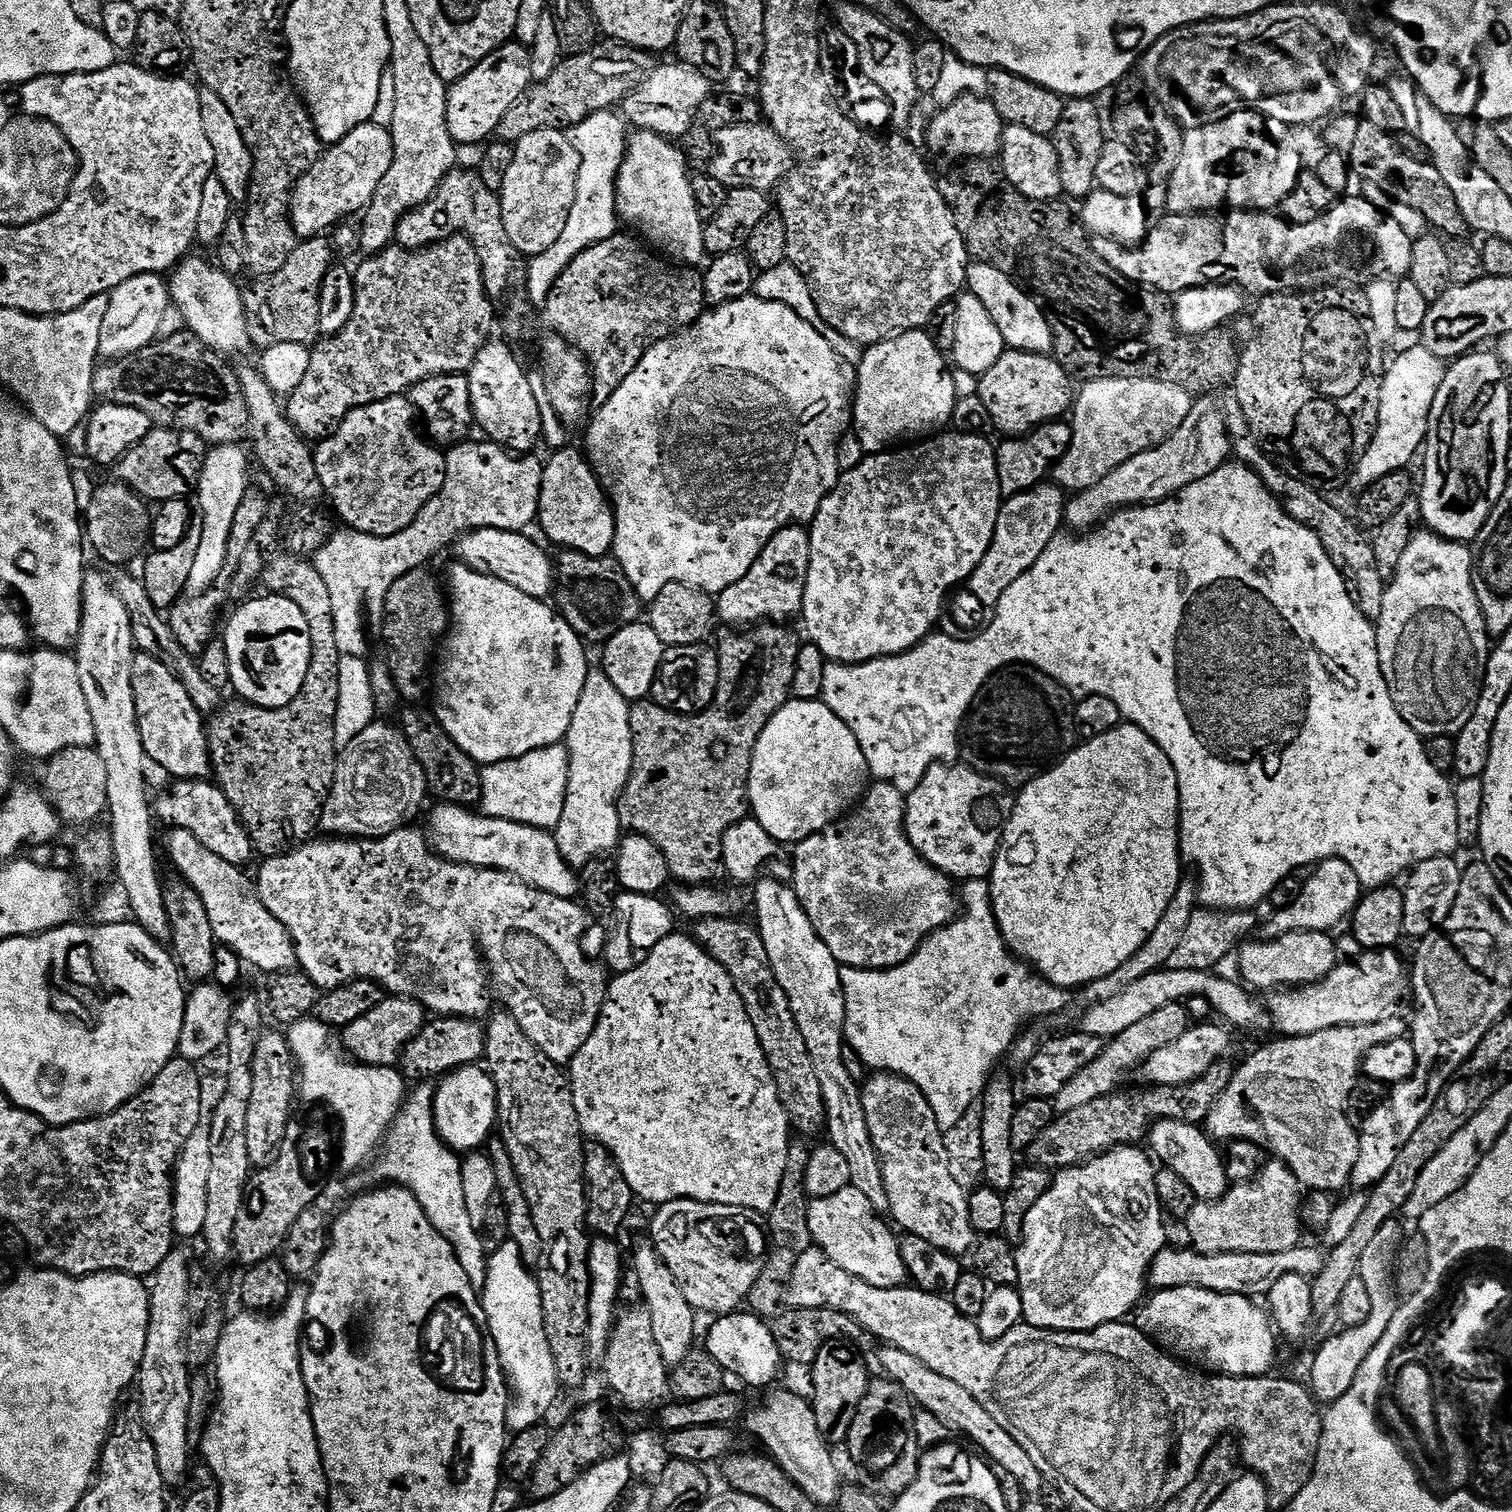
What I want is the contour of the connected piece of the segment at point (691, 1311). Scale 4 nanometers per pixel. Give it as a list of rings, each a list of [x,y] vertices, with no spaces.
[[[651,1242],[640,1244],[636,1254],[630,1258],[630,1266],[638,1278],[638,1284],[644,1295],[646,1306],[650,1310],[650,1323],[654,1325],[654,1342],[658,1342],[658,1351],[669,1366],[683,1364],[694,1351],[692,1344],[696,1340],[696,1317],[698,1312],[686,1300],[682,1289],[671,1273],[670,1267],[660,1256]]]

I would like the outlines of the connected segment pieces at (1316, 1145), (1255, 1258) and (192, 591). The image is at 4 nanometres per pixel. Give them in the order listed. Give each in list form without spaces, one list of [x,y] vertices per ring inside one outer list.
[[[1399,1015],[1386,1018],[1377,1024],[1366,1026],[1338,1026],[1330,1030],[1318,1030],[1318,1034],[1278,1038],[1274,1044],[1260,1048],[1241,1068],[1233,1071],[1230,1086],[1224,1096],[1212,1108],[1210,1136],[1213,1141],[1233,1142],[1245,1140],[1257,1144],[1275,1157],[1285,1168],[1295,1174],[1305,1189],[1337,1194],[1352,1184],[1352,1171],[1360,1157],[1358,1128],[1348,1117],[1348,1103],[1356,1083],[1362,1080],[1364,1057],[1379,1044],[1405,1039],[1410,1024]]]
[[[1165,1246],[1165,1248],[1154,1258],[1154,1262],[1152,1263],[1152,1267],[1150,1269],[1150,1284],[1153,1289],[1161,1290],[1168,1288],[1176,1288],[1176,1287],[1200,1287],[1205,1288],[1208,1291],[1216,1291],[1220,1293],[1224,1293],[1226,1295],[1242,1295],[1251,1298],[1259,1298],[1263,1297],[1266,1292],[1266,1280],[1264,1284],[1264,1264],[1266,1264],[1266,1258],[1262,1254],[1238,1254],[1237,1252],[1223,1252],[1222,1254],[1214,1254],[1213,1256],[1208,1256],[1204,1252],[1197,1252],[1192,1248],[1186,1249],[1176,1249],[1169,1246]]]
[[[226,444],[211,447],[207,458],[204,460],[202,474],[197,484],[196,501],[199,513],[202,512],[201,545],[198,546],[193,570],[185,588],[188,596],[201,596],[206,589],[216,583],[217,578],[224,569],[226,554],[229,552],[231,527],[234,526],[235,515],[238,507],[245,497],[245,492],[250,486],[248,470],[250,468],[249,453],[238,444]]]

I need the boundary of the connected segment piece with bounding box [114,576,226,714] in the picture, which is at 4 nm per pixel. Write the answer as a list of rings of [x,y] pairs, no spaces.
[[[124,576],[114,584],[115,590],[123,600],[123,604],[130,614],[132,633],[134,634],[137,649],[143,654],[154,657],[182,682],[191,701],[199,708],[202,714],[214,714],[222,709],[226,698],[206,678],[200,670],[193,653],[188,652],[181,643],[174,638],[172,627],[163,616],[163,613],[154,606],[150,596],[146,594],[144,583],[141,579]]]

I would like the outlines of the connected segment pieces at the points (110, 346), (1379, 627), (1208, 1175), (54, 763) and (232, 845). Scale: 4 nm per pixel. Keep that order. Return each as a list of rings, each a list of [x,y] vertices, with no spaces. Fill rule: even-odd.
[[[142,274],[122,282],[108,296],[106,318],[102,318],[100,356],[108,360],[119,360],[153,343],[161,335],[162,318],[170,307],[170,288],[160,274]]]
[[[1431,530],[1417,531],[1398,570],[1384,589],[1382,614],[1375,621],[1378,662],[1390,694],[1407,724],[1422,738],[1458,737],[1478,706],[1490,637],[1472,581],[1474,552],[1467,543],[1446,540]]]
[[[1158,1120],[1148,1133],[1147,1143],[1152,1144],[1151,1155],[1157,1161],[1160,1159],[1159,1163],[1163,1167],[1174,1170],[1178,1178],[1186,1178],[1190,1190],[1194,1190],[1197,1201],[1218,1200],[1228,1191],[1230,1181],[1225,1168],[1225,1157],[1222,1154],[1220,1157],[1220,1152],[1216,1149],[1219,1147],[1213,1143],[1203,1127],[1177,1120]]]
[[[95,747],[64,749],[49,759],[46,766],[42,788],[61,821],[91,825],[96,822],[91,820],[105,815],[108,806],[106,762],[102,762]]]
[[[182,780],[172,784],[158,802],[155,801],[154,812],[157,819],[161,819],[167,826],[190,831],[223,861],[236,867],[248,865],[251,856],[254,856],[251,836],[247,828],[240,823],[239,813],[230,806],[229,799],[219,785],[208,780]]]

